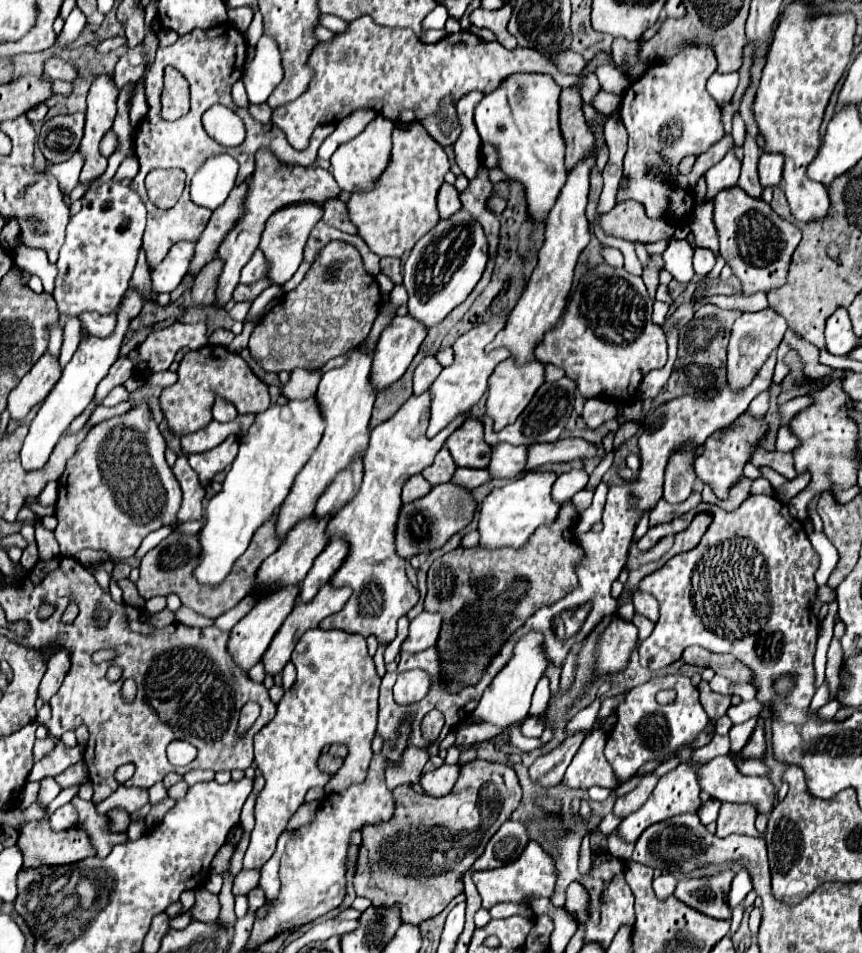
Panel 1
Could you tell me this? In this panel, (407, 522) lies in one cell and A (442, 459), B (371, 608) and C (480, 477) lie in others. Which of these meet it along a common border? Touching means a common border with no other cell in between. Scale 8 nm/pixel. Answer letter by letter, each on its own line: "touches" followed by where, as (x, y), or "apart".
A: touches (441, 483)
B: touches (396, 533)
C: touches (461, 486)

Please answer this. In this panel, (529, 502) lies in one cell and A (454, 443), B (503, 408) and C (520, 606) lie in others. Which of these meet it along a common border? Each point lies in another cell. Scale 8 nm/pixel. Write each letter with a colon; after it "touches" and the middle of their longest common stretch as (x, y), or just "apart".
A: apart
B: apart
C: touches (528, 539)

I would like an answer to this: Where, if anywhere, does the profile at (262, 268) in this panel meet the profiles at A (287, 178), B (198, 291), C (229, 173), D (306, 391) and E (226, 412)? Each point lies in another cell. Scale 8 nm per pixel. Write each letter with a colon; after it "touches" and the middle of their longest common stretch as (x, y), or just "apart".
A: touches (245, 264)
B: apart
C: apart
D: apart
E: apart

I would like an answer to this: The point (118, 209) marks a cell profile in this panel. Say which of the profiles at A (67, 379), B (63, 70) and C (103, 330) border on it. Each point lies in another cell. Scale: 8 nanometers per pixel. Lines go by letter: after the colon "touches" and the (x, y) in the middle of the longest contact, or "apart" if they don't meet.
A: touches (120, 301)
B: apart
C: touches (96, 311)

